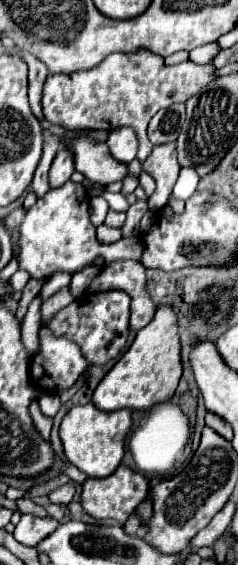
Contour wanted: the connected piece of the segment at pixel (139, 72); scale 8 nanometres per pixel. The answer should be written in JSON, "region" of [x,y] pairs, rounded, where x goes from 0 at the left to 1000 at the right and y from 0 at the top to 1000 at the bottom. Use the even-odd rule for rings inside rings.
{"region":[[[479,94],[445,101],[420,115],[370,126],[319,126],[294,133],[235,129],[202,133],[176,154],[176,200],[185,207],[269,228],[387,228],[387,232],[462,232],[479,225],[555,225],[580,235],[588,264],[580,281],[605,288],[639,271],[639,253],[613,242],[613,225],[664,193],[714,189],[723,182],[773,182],[815,168],[866,143],[891,143],[899,119],[824,115],[773,108],[756,115],[689,115],[681,101],[647,94]]]}

